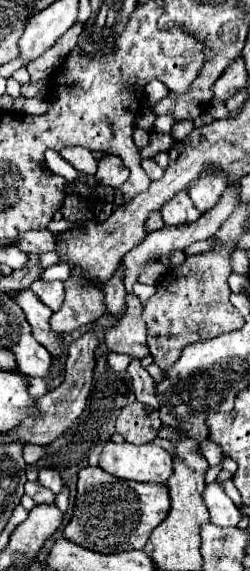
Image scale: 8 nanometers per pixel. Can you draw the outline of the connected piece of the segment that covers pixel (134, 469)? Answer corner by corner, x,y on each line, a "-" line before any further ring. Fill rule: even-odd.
106,442
102,448
102,454
100,454
100,468
116,478
122,478
122,480
164,484
173,474
173,457
156,444
136,446
136,444
128,444
128,442
122,442
122,444

